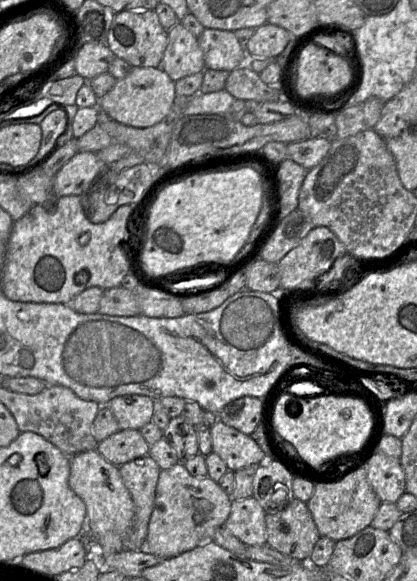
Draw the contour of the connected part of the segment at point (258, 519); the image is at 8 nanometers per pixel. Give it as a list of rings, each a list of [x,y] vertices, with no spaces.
[[[253,497],[232,499],[224,527],[246,545],[263,545],[267,541],[266,510]]]

